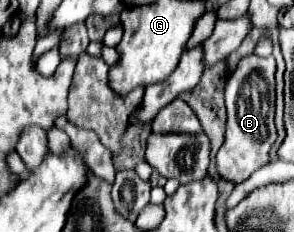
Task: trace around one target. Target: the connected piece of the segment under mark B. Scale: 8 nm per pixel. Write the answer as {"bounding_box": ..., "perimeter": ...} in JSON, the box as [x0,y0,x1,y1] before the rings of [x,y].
{"bounding_box":[216,55,276,183],"perimeter":[[[246,55],[240,59],[236,71],[228,77],[224,99],[228,109],[228,127],[226,139],[216,155],[216,165],[224,179],[240,183],[248,179],[258,167],[268,163],[268,149],[276,139],[274,129],[274,109],[276,109],[276,95],[274,95],[274,71],[276,61],[274,57],[258,57]]]}

